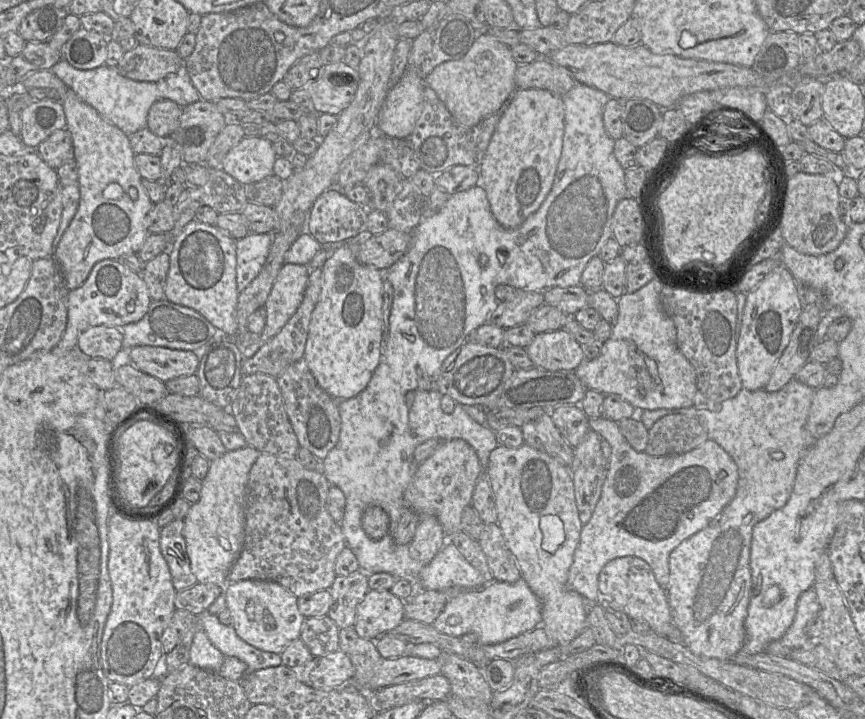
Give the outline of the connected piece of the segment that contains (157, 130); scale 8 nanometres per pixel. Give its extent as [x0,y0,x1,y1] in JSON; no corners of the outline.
[147,100,182,137]

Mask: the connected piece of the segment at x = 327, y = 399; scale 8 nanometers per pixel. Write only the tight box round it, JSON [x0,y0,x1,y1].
[275,360,341,461]

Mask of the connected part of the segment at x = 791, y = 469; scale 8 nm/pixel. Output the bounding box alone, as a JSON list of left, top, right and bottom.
[639,379,815,661]

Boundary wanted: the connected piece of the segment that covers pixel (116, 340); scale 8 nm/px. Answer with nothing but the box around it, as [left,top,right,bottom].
[76,325,123,361]

